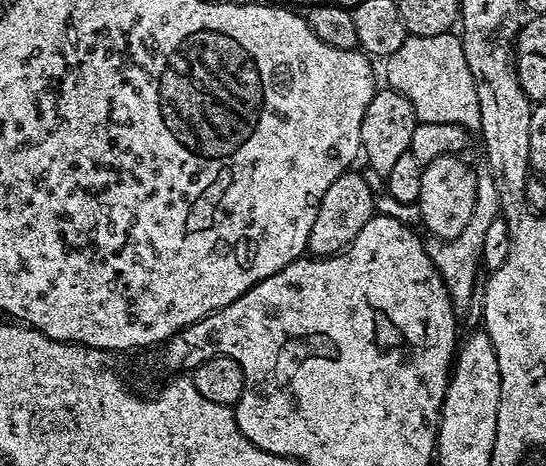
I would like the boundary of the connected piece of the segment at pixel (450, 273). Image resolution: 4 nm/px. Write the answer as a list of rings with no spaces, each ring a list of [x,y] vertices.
[[[488,171],[478,173],[478,190],[476,191],[476,203],[472,211],[472,219],[469,219],[468,225],[464,231],[452,240],[442,240],[436,236],[427,236],[425,238],[425,249],[437,267],[438,273],[445,281],[446,290],[450,295],[450,300],[455,308],[460,311],[467,310],[471,303],[471,297],[476,291],[476,275],[478,269],[482,267],[482,253],[485,233],[488,227],[494,222],[502,212],[500,195],[496,191],[496,183]]]

